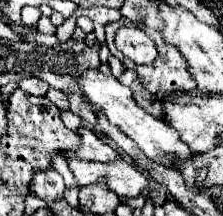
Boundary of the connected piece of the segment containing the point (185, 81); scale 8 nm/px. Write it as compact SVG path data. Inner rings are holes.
M121 18L119 22L111 22L111 24L107 24L107 26L105 26L105 34L107 34L107 46L109 46L111 54L113 54L113 56L117 56L117 58L119 58L119 60L125 64L125 68L131 68L131 70L135 70L135 72L141 76L141 80L143 80L143 84L147 86L147 90L149 90L149 92L153 92L153 94L157 94L157 96L169 96L169 94L187 94L187 92L195 90L195 80L193 80L191 72L189 72L187 60L181 56L181 52L179 52L175 46L167 44L167 42L161 38L161 32L157 32L157 30L153 30L153 28L149 28L149 26L135 24L137 28L145 30L145 32L147 32L147 36L149 36L149 38L155 42L155 46L157 46L157 58L155 58L155 62L153 62L153 64L149 64L149 66L139 66L139 64L135 64L133 60L125 58L121 52L117 52L115 44L113 44L113 36L115 36L117 24L131 24L131 20L127 20L127 18Z

